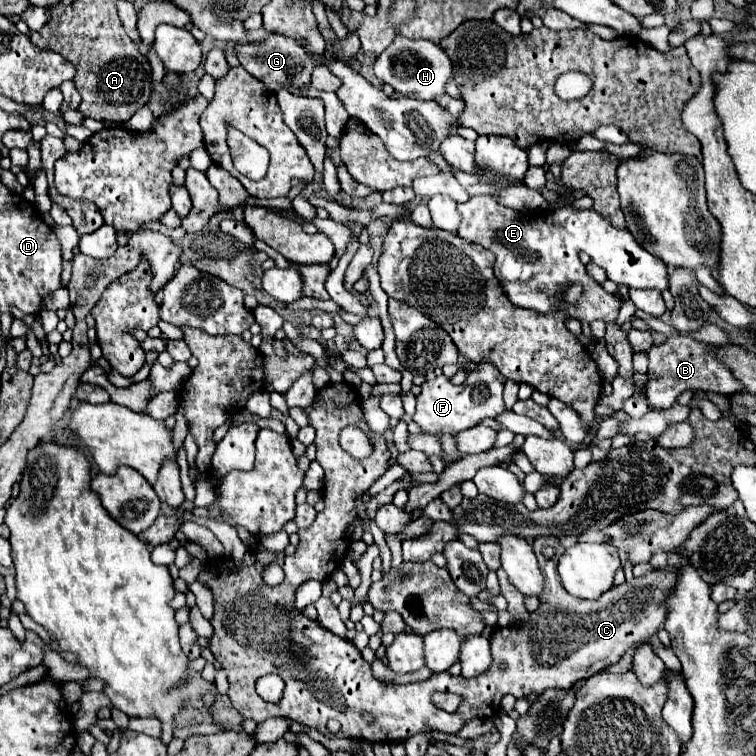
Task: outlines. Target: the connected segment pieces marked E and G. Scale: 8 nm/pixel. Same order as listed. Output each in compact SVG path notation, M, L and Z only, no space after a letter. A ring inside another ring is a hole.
M478 195L460 203L458 211L462 215L460 237L482 245L496 255L494 273L506 297L518 307L534 309L542 315L562 311L570 319L582 323L592 323L596 317L604 323L614 323L620 311L620 295L604 291L604 287L586 273L586 267L578 257L584 249L598 267L606 269L608 279L618 285L658 291L664 291L670 285L668 267L662 265L658 257L646 253L628 229L615 228L594 209L576 211L572 207L562 207L544 213L520 213L504 207L498 195ZM574 283L582 285L582 295L578 303L568 303L562 297Z
M270 35L258 47L254 43L250 43L250 45L236 43L234 53L236 53L240 65L248 73L252 73L256 79L260 79L266 87L270 87L272 91L278 91L282 85L308 85L312 69L316 67L316 63L310 61L310 57L304 53L304 49L296 41L292 41L284 35Z

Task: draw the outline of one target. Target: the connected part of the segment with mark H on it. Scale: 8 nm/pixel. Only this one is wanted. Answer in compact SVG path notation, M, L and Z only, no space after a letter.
M398 35L392 45L376 59L374 73L380 81L394 87L396 93L412 99L436 99L446 93L446 83L452 79L452 63L440 45L430 41L414 41Z

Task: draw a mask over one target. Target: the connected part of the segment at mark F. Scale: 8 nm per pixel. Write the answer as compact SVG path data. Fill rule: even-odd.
M480 363L480 373L474 373L468 377L466 383L454 385L444 375L430 377L424 385L420 395L416 397L416 413L414 421L428 433L458 433L468 427L478 425L486 417L498 417L506 411L504 399L502 399L502 387L504 387L504 375L490 363Z

